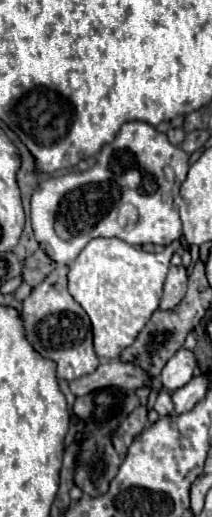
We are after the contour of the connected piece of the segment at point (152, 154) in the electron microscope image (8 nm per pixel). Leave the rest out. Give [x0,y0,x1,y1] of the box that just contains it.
[32,121,190,265]

